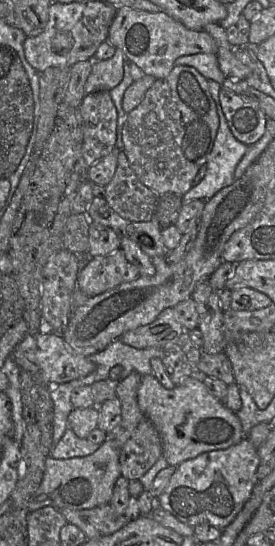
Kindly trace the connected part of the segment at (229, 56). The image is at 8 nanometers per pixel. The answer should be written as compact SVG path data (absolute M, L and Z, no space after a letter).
M209 23L203 30L210 34L217 43L216 57L225 77L232 80L245 80L250 75L250 68L236 58L225 29L219 23Z

